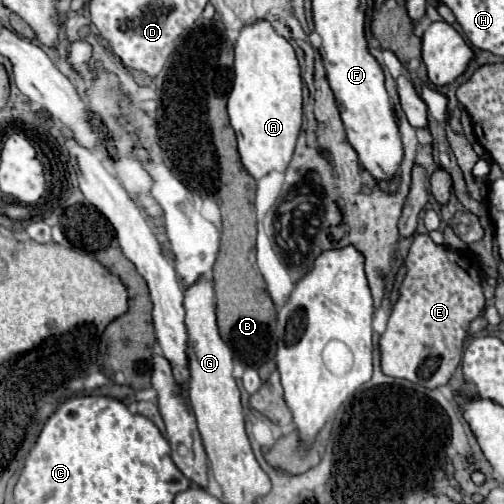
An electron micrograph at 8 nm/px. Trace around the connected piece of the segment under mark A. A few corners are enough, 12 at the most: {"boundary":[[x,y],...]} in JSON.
{"boundary":[[267,21],[243,27],[227,113],[253,179],[287,169],[301,69]]}

